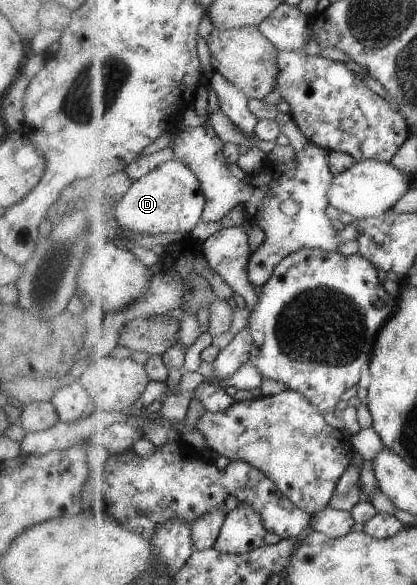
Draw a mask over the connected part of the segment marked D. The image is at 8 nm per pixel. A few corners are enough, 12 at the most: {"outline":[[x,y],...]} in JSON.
{"outline":[[181,160],[163,161],[116,207],[138,236],[189,232],[206,195]]}

